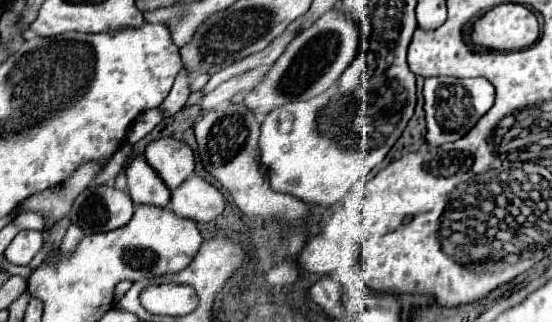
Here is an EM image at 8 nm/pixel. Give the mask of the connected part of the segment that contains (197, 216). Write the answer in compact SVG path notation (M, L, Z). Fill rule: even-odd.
M193 174L171 194L169 208L181 218L211 222L223 214L225 198L213 184Z

